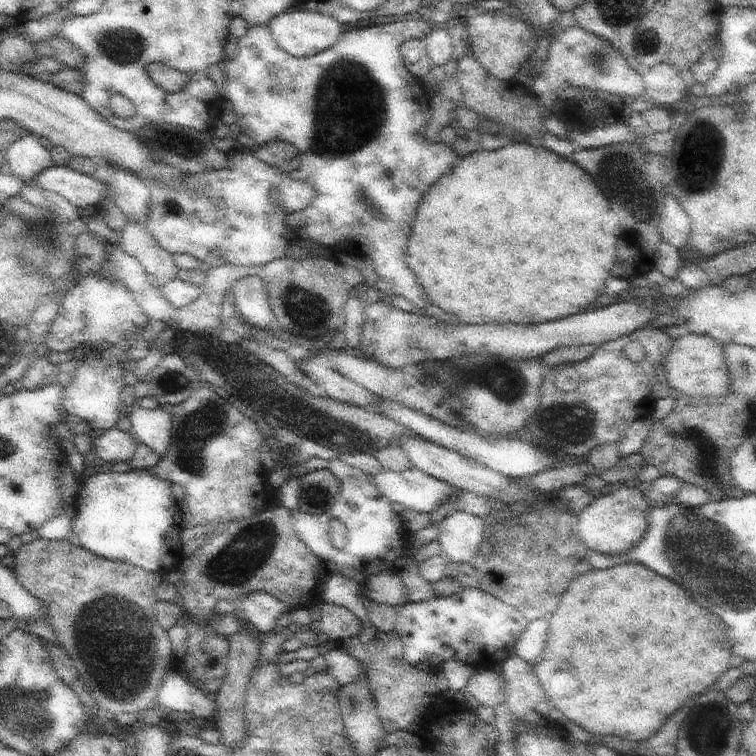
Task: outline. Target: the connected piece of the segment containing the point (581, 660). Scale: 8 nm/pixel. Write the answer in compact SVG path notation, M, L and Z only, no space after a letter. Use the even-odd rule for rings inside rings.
M622 563L606 570L592 568L582 575L574 577L562 595L556 610L548 618L548 622L547 642L546 648L540 656L541 664L533 669L553 707L560 710L566 718L578 726L582 726L592 737L616 735L631 741L649 739L668 722L676 711L682 708L682 705L694 701L694 698L707 691L727 670L732 668L734 651L726 638L728 630L726 630L724 622L710 610L700 608L682 586L670 582L668 578L656 574L654 570L640 563Z

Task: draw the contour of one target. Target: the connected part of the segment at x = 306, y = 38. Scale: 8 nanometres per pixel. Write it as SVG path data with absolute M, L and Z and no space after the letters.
M294 9L275 16L268 24L279 47L295 57L311 57L334 46L345 28L332 15L320 11Z

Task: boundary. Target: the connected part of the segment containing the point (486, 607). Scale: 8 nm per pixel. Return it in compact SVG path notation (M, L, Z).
M472 587L464 588L461 592L455 593L451 596L447 597L433 597L429 601L422 601L419 603L406 603L404 606L397 609L397 623L395 626L395 631L399 634L399 637L403 642L403 651L406 657L406 660L411 665L416 665L417 663L422 663L426 661L428 657L440 657L445 660L454 659L463 662L464 664L473 666L475 668L483 668L483 669L493 669L494 666L500 665L503 666L503 662L508 660L509 656L512 656L514 653L514 644L516 644L516 640L520 638L520 635L528 626L530 626L530 621L517 609L501 600L498 600L496 597L493 597L490 593L486 591L475 589Z

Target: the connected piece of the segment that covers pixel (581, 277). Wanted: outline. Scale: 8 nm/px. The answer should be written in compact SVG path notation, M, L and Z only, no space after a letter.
M514 142L496 150L478 149L456 162L450 173L439 178L427 190L426 196L417 210L417 217L411 228L409 245L406 247L405 261L418 277L432 303L457 320L468 324L496 322L496 324L539 325L557 321L573 314L586 311L598 296L604 293L607 280L616 262L616 240L621 220L610 208L610 202L594 180L569 157L560 156L548 150L541 143Z

